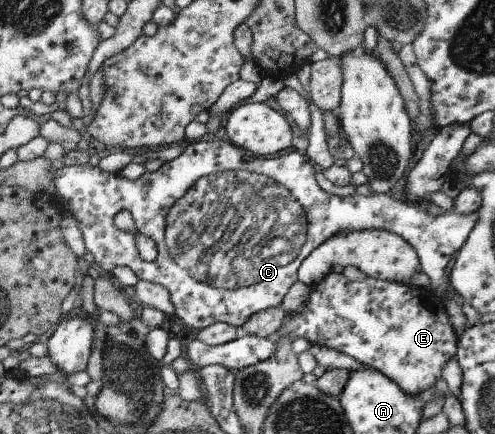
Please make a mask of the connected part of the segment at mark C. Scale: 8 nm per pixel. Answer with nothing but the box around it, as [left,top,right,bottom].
[53,140,477,330]

